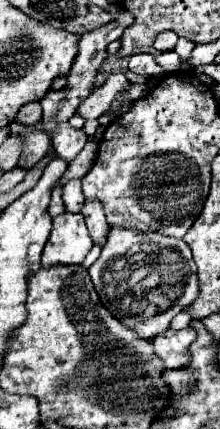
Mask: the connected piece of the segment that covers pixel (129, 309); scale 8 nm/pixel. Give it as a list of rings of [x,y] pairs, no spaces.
[[[110,228],[106,244],[102,246],[100,258],[88,268],[90,278],[94,282],[94,288],[100,294],[100,300],[104,306],[118,318],[120,322],[126,322],[132,330],[136,330],[142,338],[154,338],[168,330],[170,320],[188,308],[196,296],[198,296],[198,276],[196,276],[196,264],[192,260],[190,248],[184,240],[168,238],[154,230],[128,230],[128,228]]]

